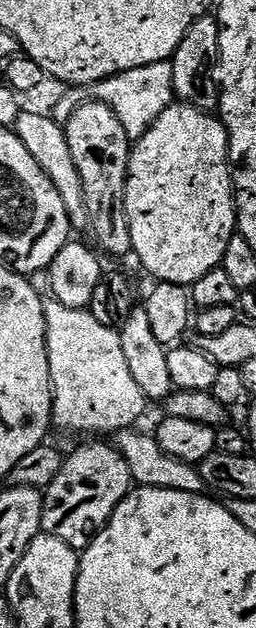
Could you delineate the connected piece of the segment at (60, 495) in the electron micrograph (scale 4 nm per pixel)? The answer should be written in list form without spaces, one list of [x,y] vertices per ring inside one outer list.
[[[95,441],[92,445],[83,445],[72,453],[66,454],[60,473],[43,493],[43,528],[42,532],[53,535],[72,545],[76,551],[82,551],[90,545],[95,534],[106,525],[113,511],[127,498],[133,488],[131,468],[114,444],[102,445]]]

